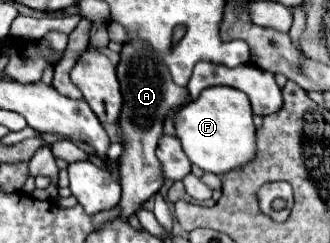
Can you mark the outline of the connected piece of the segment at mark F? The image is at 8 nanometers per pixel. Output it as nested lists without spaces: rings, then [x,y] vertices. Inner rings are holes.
[[[208,87],[200,93],[196,101],[180,107],[176,117],[176,137],[182,143],[188,159],[204,171],[224,175],[232,169],[240,169],[252,161],[256,155],[256,127],[254,113],[248,97],[240,89],[228,87]]]

